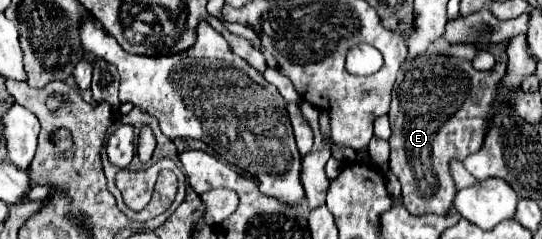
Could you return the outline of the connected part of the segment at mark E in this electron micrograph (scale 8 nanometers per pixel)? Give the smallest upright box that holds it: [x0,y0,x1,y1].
[389,53,505,215]

